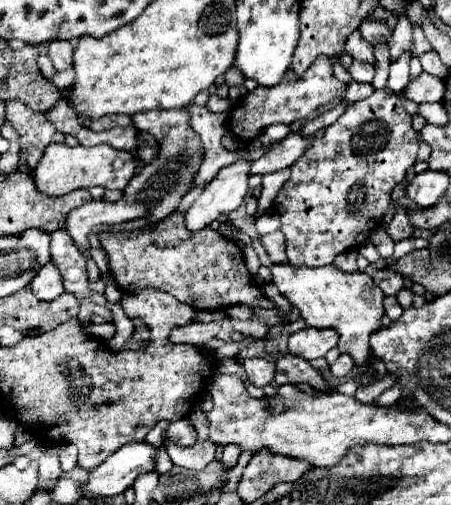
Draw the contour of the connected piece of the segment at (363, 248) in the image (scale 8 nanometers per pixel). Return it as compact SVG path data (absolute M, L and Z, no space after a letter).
M370 241L369 243L362 244L359 249L358 253L365 257L369 263L374 263L380 259L380 254L377 249L374 247L374 244Z

